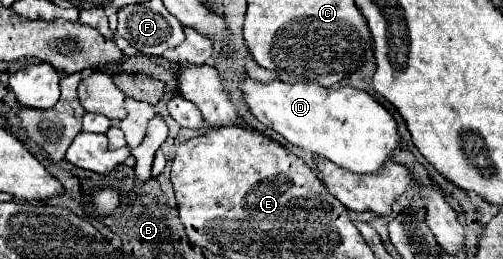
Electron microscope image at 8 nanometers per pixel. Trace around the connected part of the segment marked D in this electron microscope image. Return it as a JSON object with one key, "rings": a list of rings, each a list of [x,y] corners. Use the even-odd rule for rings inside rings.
{"rings":[[[246,77],[242,91],[250,113],[266,127],[280,133],[288,143],[314,155],[326,157],[352,173],[378,173],[394,157],[400,143],[398,123],[370,93],[356,87],[326,89],[320,85],[288,85],[274,81],[260,85]]]}

